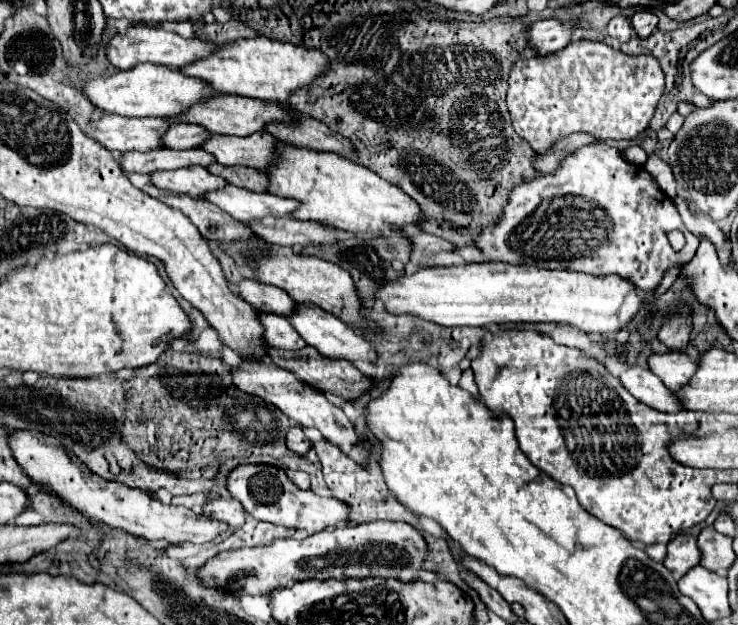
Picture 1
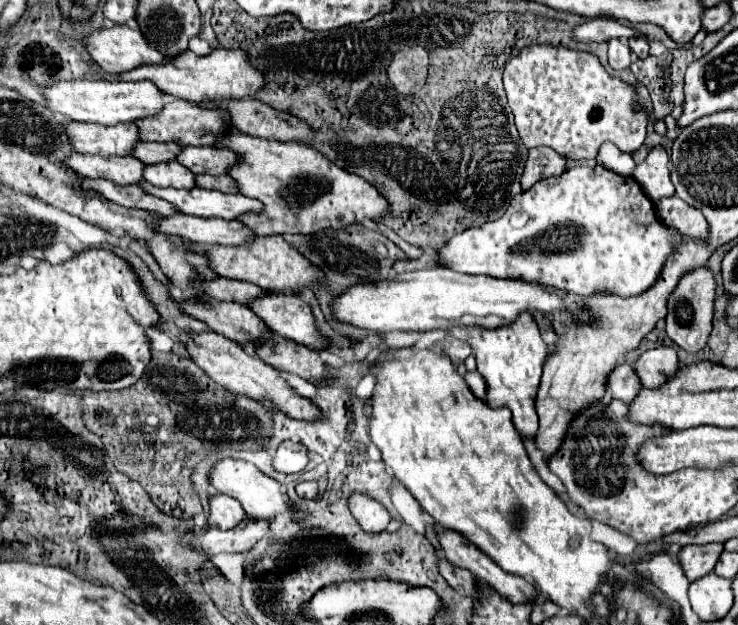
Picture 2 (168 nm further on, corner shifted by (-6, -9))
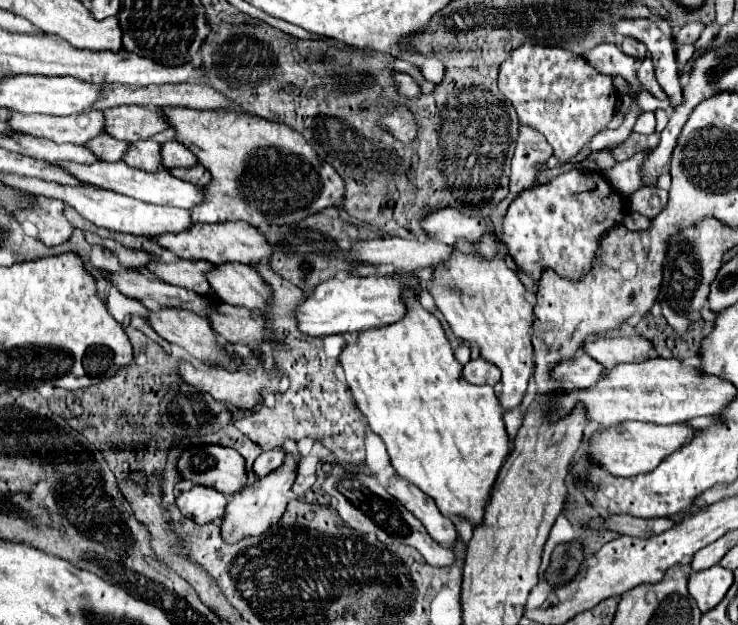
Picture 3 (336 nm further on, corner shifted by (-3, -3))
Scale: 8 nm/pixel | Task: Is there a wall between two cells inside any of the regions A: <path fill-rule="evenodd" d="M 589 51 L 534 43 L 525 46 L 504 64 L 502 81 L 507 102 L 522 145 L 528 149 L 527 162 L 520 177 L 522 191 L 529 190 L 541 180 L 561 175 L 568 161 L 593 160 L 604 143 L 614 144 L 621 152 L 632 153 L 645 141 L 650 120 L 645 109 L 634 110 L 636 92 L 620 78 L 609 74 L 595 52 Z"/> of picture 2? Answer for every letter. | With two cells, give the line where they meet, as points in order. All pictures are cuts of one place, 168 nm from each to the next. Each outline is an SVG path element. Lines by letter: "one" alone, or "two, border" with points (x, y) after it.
A: two, border (528, 149), (538, 145), (547, 145), (568, 160)

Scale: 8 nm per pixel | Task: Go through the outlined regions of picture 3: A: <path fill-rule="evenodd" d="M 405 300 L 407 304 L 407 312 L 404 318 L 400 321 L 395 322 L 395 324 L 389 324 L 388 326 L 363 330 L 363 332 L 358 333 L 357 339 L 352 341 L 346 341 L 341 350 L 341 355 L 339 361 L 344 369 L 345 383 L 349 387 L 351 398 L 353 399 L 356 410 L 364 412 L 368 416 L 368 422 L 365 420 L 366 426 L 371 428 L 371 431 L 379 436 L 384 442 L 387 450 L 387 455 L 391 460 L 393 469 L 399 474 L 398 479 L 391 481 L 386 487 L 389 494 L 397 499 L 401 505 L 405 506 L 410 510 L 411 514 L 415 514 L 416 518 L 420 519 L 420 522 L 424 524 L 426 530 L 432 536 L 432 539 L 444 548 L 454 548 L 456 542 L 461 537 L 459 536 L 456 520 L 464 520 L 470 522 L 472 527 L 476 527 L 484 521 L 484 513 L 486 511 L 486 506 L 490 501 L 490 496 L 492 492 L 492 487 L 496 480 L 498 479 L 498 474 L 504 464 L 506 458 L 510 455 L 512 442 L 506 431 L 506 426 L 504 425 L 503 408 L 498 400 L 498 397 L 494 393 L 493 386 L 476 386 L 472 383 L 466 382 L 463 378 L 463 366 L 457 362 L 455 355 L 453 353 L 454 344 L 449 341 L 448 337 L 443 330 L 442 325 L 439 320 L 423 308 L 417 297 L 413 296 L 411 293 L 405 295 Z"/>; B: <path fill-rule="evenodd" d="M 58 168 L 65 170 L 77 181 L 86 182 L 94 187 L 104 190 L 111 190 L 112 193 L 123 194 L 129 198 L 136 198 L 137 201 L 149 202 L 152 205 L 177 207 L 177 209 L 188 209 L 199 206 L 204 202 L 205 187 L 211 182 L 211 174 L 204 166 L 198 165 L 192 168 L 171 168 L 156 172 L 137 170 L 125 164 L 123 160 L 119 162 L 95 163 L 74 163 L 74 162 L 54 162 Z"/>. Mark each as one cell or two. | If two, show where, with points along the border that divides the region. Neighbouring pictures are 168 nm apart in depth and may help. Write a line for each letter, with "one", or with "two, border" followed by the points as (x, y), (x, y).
A: two, border (399, 477), (419, 487), (435, 502), (445, 516), (455, 520)
B: two, border (167, 170), (176, 177), (204, 187)

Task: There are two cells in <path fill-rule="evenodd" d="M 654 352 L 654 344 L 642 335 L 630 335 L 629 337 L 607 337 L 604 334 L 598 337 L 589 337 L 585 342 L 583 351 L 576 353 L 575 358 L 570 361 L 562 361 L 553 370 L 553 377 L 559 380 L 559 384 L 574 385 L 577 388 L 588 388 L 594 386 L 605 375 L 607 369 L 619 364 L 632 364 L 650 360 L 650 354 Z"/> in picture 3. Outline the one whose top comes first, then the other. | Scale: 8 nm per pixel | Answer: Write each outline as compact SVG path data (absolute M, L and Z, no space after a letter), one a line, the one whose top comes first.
M601 334L598 337L589 337L583 351L609 369L619 364L649 361L650 354L654 352L654 344L648 338L637 334L625 338L611 338Z
M579 351L575 358L562 361L556 366L553 377L559 380L559 384L565 383L583 389L598 383L606 371L607 368L600 362L594 361L585 351Z

